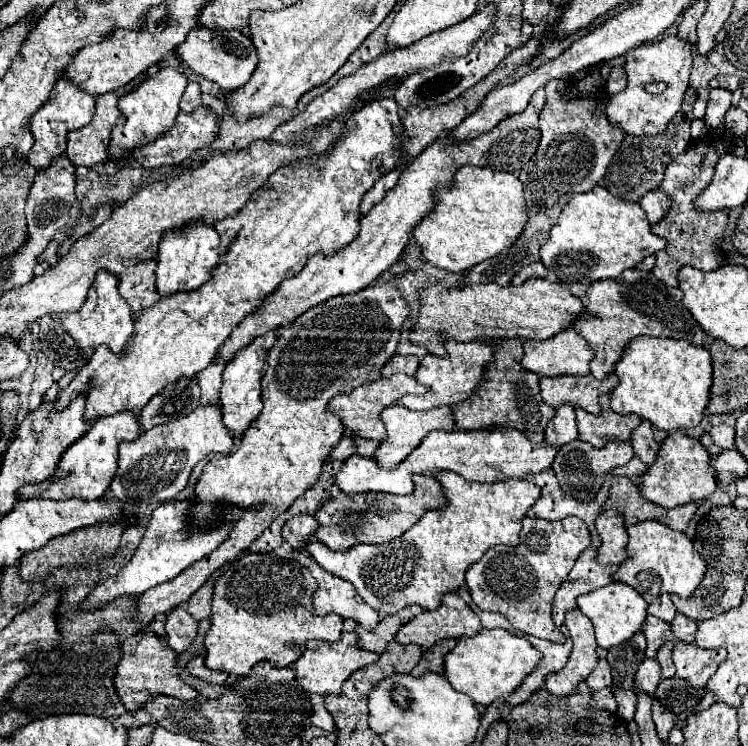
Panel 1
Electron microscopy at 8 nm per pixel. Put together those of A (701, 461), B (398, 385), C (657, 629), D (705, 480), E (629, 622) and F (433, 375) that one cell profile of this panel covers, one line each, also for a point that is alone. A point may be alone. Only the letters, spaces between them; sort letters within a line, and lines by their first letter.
A D
B
C
E
F

